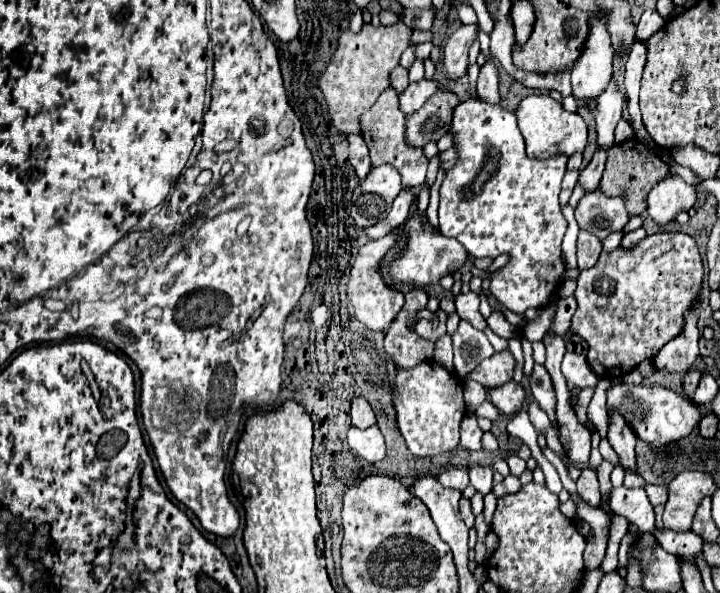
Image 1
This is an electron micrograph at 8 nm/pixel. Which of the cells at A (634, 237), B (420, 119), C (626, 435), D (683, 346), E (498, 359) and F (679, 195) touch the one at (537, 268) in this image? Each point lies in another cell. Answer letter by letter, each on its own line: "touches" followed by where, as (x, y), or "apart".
A: apart
B: touches (452, 115)
C: apart
D: apart
E: apart
F: apart

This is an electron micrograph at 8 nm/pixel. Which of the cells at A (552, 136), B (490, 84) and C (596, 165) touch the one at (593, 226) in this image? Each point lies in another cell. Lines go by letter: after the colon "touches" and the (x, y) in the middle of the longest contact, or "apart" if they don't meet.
A: apart
B: apart
C: touches (592, 191)

